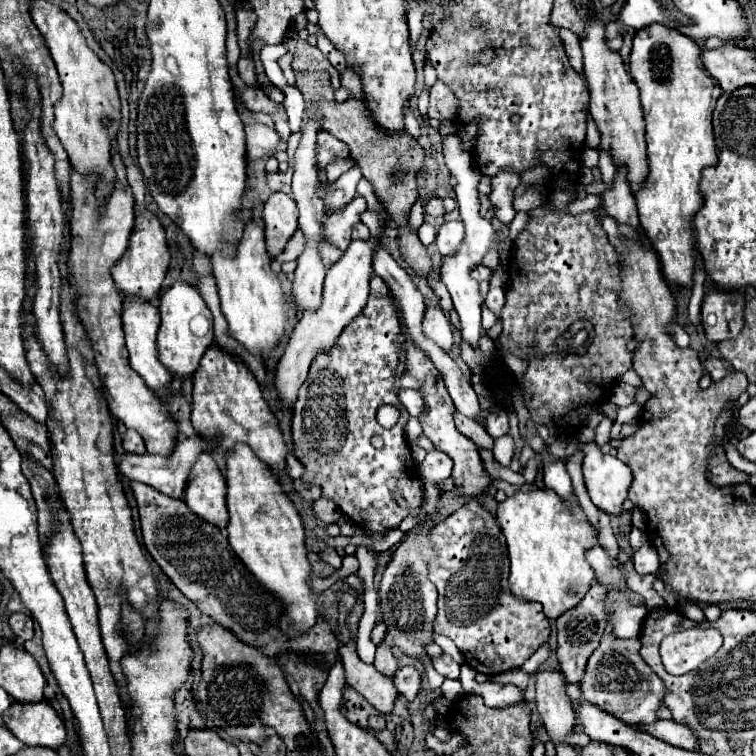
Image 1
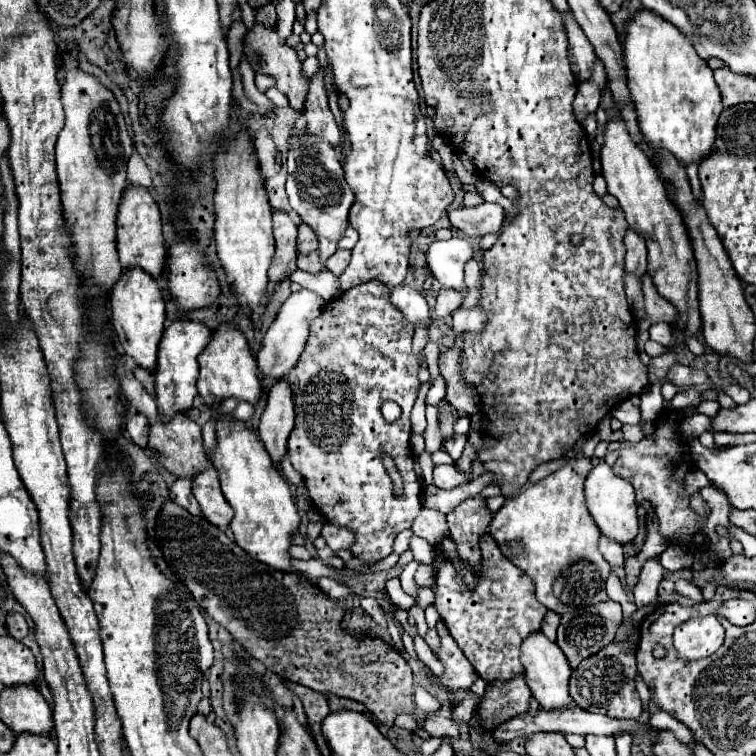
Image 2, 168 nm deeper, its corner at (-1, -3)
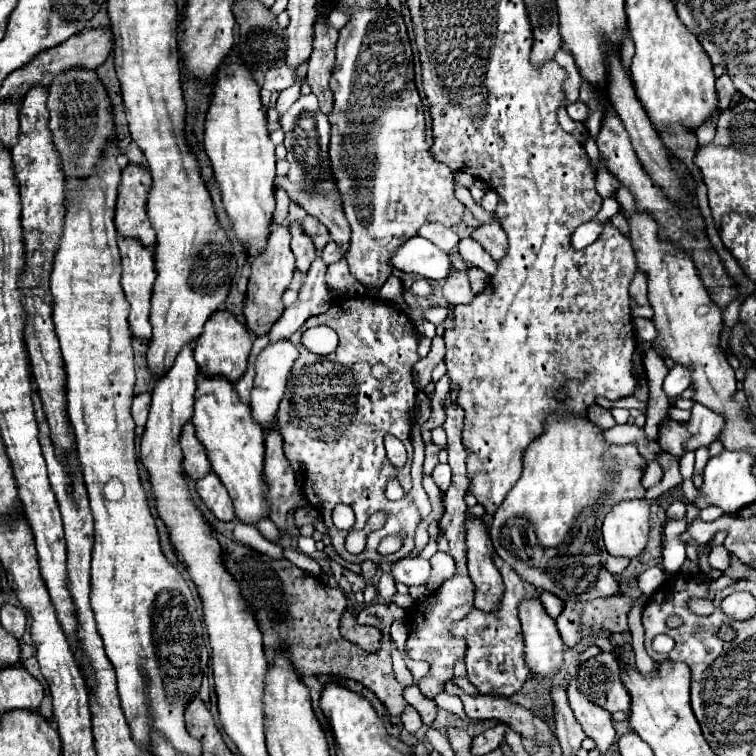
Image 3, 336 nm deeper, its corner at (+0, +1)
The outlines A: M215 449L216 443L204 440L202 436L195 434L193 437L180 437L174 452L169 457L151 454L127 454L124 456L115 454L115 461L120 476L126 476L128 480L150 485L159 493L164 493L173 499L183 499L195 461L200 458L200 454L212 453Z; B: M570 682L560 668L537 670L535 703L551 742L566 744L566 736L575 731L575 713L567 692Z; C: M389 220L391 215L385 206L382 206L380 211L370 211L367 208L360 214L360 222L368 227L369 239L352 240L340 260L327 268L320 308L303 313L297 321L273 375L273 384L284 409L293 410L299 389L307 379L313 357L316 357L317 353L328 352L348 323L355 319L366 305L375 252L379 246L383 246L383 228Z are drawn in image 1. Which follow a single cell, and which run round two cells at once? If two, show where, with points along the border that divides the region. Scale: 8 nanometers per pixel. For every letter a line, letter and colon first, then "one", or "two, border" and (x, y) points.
A: one
B: one
C: one

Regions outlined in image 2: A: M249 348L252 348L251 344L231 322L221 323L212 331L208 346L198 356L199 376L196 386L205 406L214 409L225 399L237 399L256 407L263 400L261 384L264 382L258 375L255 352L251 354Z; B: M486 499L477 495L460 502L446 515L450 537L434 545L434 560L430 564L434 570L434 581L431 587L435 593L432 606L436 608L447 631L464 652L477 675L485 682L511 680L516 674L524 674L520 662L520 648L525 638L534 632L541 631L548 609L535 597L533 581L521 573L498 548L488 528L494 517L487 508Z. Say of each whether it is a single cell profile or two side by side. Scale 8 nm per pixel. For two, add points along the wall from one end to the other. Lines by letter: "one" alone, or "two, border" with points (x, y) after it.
A: one
B: two, border (486, 532), (477, 542), (480, 552), (477, 570), (460, 557), (456, 544), (449, 537)

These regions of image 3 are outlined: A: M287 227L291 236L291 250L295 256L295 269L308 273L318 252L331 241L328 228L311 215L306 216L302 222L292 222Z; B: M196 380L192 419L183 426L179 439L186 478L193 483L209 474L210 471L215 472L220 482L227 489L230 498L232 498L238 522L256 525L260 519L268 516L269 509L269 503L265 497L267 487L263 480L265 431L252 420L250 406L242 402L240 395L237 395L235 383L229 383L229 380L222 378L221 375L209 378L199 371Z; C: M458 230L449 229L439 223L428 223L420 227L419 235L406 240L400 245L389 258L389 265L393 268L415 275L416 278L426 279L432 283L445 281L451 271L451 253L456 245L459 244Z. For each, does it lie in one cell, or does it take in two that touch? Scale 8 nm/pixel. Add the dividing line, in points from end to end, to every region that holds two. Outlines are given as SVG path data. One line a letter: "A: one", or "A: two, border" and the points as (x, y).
A: two, border (301, 222), (302, 229), (312, 240), (317, 252)
B: two, border (191, 420), (195, 436), (203, 445), (212, 470)
C: two, border (419, 235), (429, 239), (438, 248), (450, 254)

